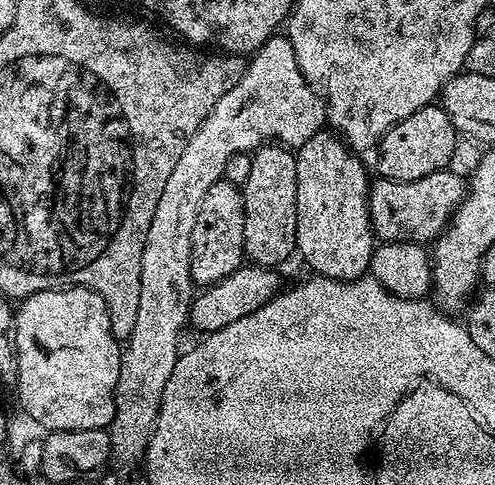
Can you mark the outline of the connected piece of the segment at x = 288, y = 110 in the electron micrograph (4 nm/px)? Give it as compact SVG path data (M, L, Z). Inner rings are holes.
M273 36L262 44L245 65L244 75L214 104L210 116L190 136L166 188L158 196L154 220L146 232L142 252L142 293L134 332L123 343L120 375L116 385L116 411L112 417L112 457L124 466L141 461L160 411L162 392L178 357L180 333L190 322L194 283L190 272L190 248L198 208L206 192L224 177L226 162L235 153L255 152L265 144L299 148L326 126L326 103L298 68L287 36Z

